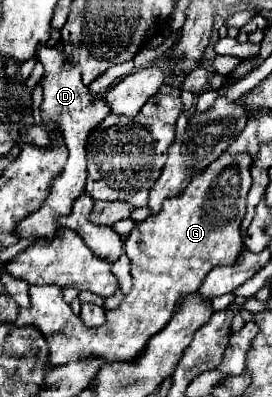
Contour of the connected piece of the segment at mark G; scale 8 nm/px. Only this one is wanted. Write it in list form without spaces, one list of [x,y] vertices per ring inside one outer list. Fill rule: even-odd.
[[[222,153],[214,163],[210,163],[202,173],[198,173],[190,185],[180,193],[164,201],[162,209],[148,219],[136,223],[134,231],[128,235],[124,243],[124,251],[130,259],[130,275],[132,275],[132,291],[124,297],[124,301],[118,305],[118,309],[106,311],[106,323],[102,327],[84,327],[78,325],[78,317],[72,313],[70,305],[64,301],[58,285],[30,285],[30,307],[22,307],[16,319],[18,327],[34,325],[38,327],[48,341],[50,347],[50,365],[64,365],[70,361],[78,361],[84,357],[104,357],[108,361],[132,361],[148,343],[148,339],[158,333],[172,317],[174,301],[178,297],[184,297],[186,293],[194,293],[198,285],[202,283],[202,277],[214,265],[226,265],[238,257],[244,249],[244,241],[240,235],[240,223],[246,213],[246,193],[252,185],[250,177],[250,165],[252,159],[248,153]]]

